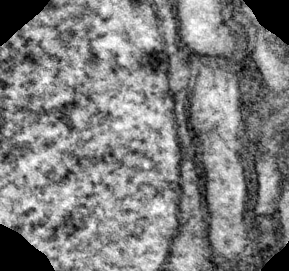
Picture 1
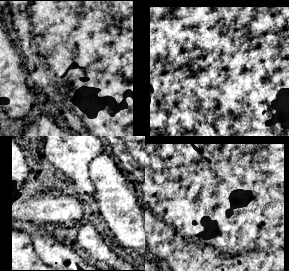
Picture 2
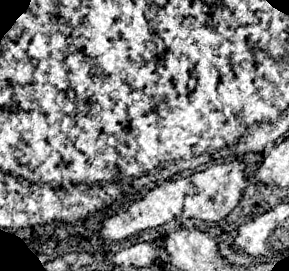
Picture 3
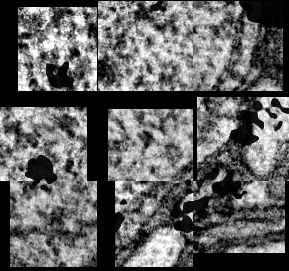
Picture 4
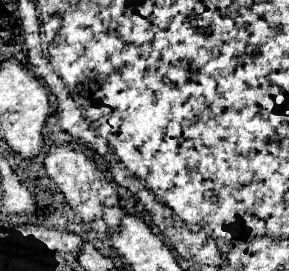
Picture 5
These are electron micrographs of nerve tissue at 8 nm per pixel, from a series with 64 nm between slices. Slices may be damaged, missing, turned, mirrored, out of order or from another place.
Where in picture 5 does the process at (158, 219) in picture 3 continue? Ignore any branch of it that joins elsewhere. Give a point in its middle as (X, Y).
(153, 262)

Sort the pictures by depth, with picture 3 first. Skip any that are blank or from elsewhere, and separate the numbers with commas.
3, 2, 1, 5, 4

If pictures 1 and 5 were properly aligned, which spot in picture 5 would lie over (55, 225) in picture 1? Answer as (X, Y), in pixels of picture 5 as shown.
(270, 136)

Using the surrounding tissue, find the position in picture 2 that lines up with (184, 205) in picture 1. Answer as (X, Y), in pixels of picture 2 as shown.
(159, 221)

